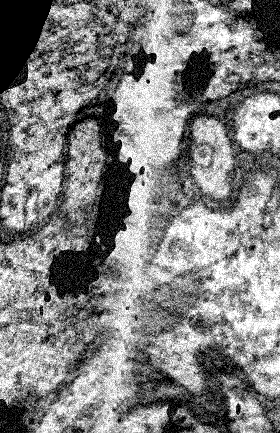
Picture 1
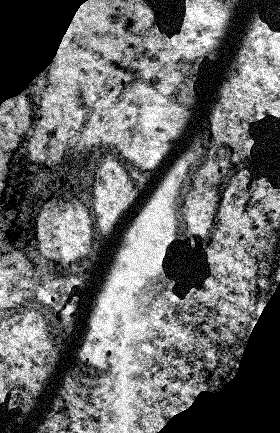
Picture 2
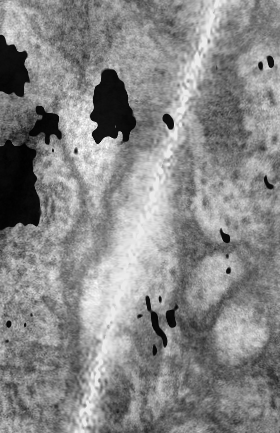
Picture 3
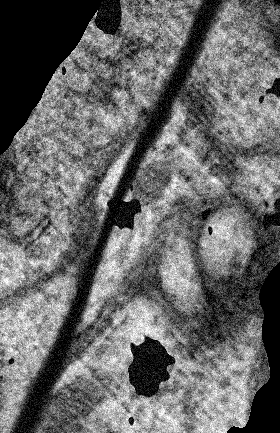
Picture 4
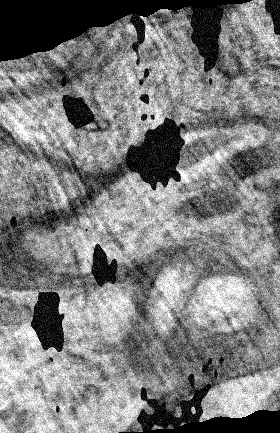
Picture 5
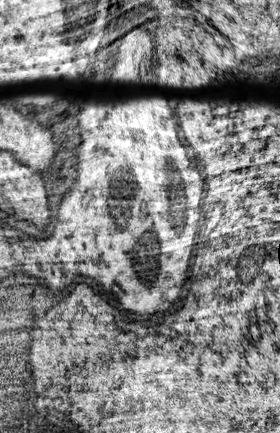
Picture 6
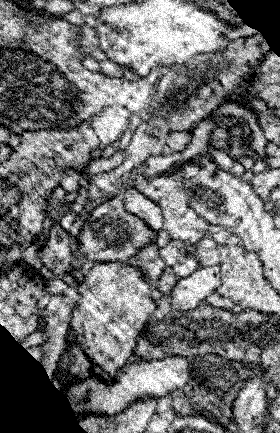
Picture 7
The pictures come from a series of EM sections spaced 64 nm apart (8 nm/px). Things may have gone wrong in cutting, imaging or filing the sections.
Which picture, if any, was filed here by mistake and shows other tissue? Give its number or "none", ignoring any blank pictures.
7

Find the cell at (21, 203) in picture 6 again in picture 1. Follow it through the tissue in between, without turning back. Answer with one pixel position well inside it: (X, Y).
(261, 123)

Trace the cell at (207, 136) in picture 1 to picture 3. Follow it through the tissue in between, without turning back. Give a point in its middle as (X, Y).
(214, 274)

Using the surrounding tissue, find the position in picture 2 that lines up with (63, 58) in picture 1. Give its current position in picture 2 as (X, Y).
(196, 320)

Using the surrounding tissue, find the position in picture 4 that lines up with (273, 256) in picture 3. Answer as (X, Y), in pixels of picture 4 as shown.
(217, 325)

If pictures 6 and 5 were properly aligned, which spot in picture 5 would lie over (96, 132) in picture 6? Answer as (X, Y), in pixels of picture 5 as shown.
(157, 244)

